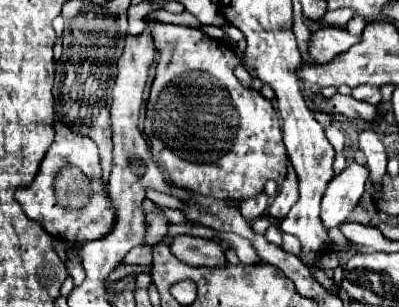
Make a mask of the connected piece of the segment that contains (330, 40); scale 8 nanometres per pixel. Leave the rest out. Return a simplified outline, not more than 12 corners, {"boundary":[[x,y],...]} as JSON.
{"boundary":[[346,30],[312,34],[310,56],[328,64],[358,42]]}

